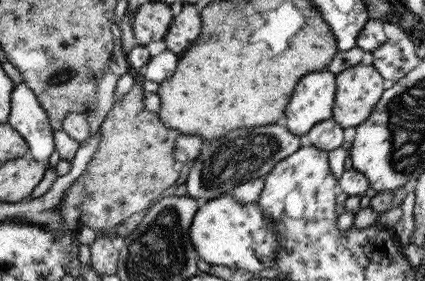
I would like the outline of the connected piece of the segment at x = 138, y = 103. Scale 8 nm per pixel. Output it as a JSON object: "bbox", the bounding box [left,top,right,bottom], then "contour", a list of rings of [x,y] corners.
{"bbox":[59,82,180,228],"contour":[[[135,82],[101,124],[97,151],[59,204],[66,228],[115,228],[133,214],[148,209],[179,179],[180,165],[176,163],[174,147],[180,135],[177,130],[166,128],[157,113],[146,110],[143,92],[143,87]]]}

